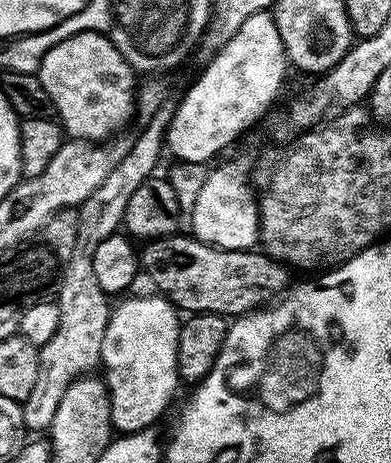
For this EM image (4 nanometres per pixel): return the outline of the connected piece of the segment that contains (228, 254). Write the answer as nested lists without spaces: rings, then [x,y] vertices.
[[[183,235],[162,236],[156,240],[146,241],[139,252],[139,262],[145,276],[147,272],[148,278],[159,287],[156,289],[166,296],[176,309],[182,310],[184,313],[208,312],[209,314],[221,314],[228,318],[238,318],[244,316],[246,312],[262,309],[268,301],[278,297],[288,287],[289,269],[287,265],[277,263],[262,250],[245,252],[225,250],[224,248],[215,248],[211,244],[203,244],[200,240],[196,240],[194,235]]]

